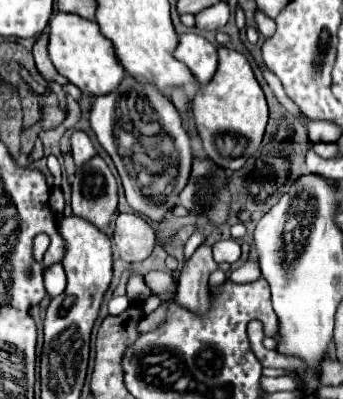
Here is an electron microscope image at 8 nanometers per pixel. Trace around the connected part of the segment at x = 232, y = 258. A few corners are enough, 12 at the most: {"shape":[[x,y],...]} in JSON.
{"shape":[[235,239],[212,246],[217,263],[235,263],[241,257],[241,245]]}

